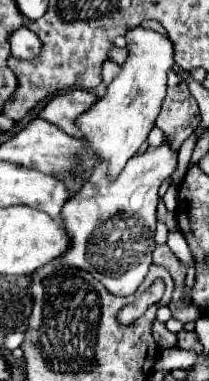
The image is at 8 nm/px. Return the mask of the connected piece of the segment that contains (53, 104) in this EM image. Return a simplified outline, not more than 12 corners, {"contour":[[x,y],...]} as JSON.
{"contour":[[85,89],[53,97],[41,119],[81,139],[75,119],[97,101]]}

